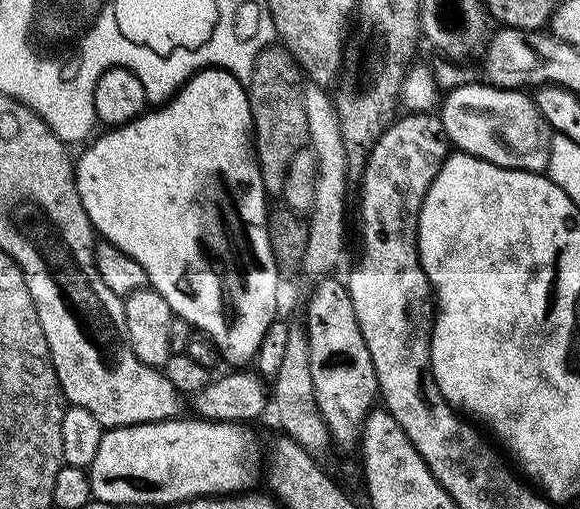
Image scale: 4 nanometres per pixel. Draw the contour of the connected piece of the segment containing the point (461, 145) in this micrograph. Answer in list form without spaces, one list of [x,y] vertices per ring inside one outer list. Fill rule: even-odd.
[[[481,84],[458,85],[447,97],[445,94],[441,98],[442,126],[451,146],[459,153],[484,159],[496,167],[545,174],[552,160],[552,130],[536,107],[533,96],[526,91]]]

